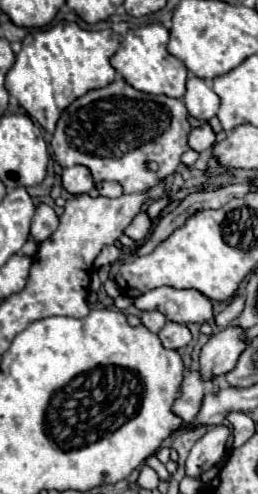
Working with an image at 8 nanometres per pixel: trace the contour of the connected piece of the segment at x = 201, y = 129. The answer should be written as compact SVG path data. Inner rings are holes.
M203 123L199 127L195 127L189 135L189 147L195 149L195 151L205 151L205 149L211 149L215 145L215 131L211 129L209 123Z

